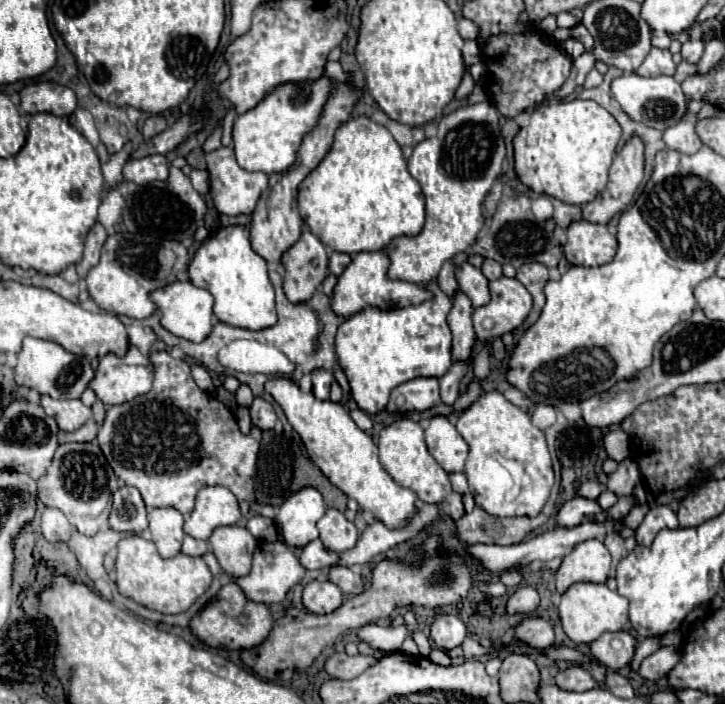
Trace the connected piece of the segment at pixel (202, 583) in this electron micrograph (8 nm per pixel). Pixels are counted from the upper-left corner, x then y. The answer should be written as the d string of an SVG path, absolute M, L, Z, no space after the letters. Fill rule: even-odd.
M136 534L126 536L118 544L116 576L120 594L162 614L186 612L212 584L212 572L208 570L202 558L178 554L174 558L164 560L150 540L144 540L142 536Z

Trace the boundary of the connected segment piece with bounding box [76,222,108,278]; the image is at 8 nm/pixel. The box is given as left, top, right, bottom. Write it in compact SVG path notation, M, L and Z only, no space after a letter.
M96 222L94 228L92 228L92 230L88 232L88 236L86 236L84 258L76 264L76 270L78 270L80 278L84 278L84 276L88 274L88 270L94 268L94 266L98 264L98 260L100 260L100 252L102 252L102 246L104 246L106 238L108 238L106 228L104 228L100 222Z

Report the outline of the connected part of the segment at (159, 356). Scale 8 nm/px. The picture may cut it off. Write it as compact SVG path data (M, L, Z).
M152 352L150 362L154 366L154 388L126 404L112 406L106 412L104 424L98 432L98 444L112 466L114 474L142 492L146 508L172 506L182 514L190 514L194 508L194 496L204 486L226 486L234 492L238 502L254 500L254 472L260 450L258 428L252 428L248 436L240 434L232 412L216 400L212 394L200 390L190 374L186 360L176 360L168 352Z

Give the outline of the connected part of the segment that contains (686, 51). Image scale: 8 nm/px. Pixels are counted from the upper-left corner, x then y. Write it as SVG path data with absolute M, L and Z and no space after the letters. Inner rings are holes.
M688 38L684 44L682 44L682 58L686 60L686 62L698 62L700 58L702 58L702 54L704 54L704 42L702 40L692 40L692 38Z

